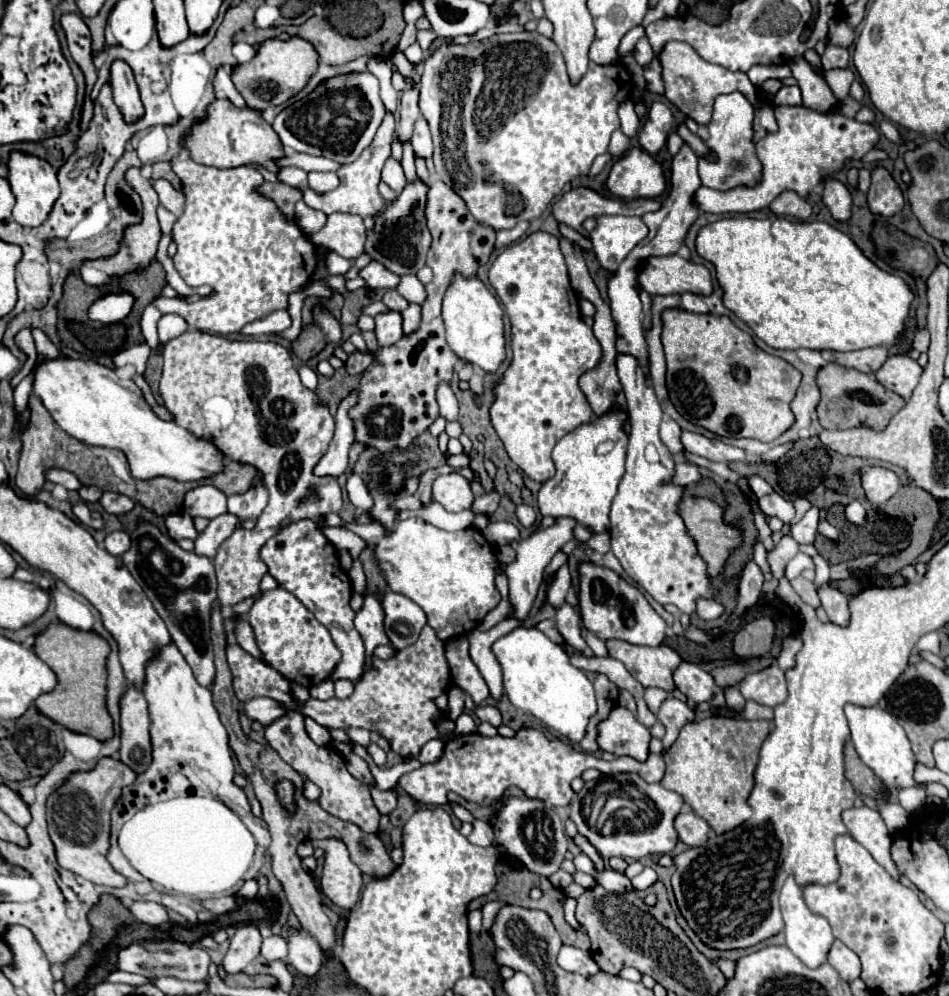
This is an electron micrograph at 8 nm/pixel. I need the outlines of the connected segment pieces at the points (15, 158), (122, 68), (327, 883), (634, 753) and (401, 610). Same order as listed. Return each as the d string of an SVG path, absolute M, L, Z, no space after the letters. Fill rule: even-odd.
M13 150L11 156L9 156L9 162L7 162L7 168L9 168L9 174L7 174L7 180L11 184L11 190L17 198L15 202L15 208L11 212L11 218L15 222L19 222L21 226L39 226L41 222L47 220L49 212L51 212L51 204L57 200L59 196L59 184L57 184L57 176L55 176L55 168L43 160L43 158L37 158L33 154L25 154L25 152L19 152L19 150Z
M113 60L109 84L113 88L115 104L121 108L125 120L135 122L143 114L143 106L139 100L139 92L137 92L137 84L135 84L131 66L123 60Z
M323 838L313 842L325 852L321 892L341 908L353 908L363 888L363 874L351 862L349 850L339 838Z
M615 706L597 726L599 748L613 752L615 756L631 756L643 762L649 756L649 740L649 728L639 724L623 706Z
M387 592L383 598L385 608L385 632L391 640L395 650L411 646L417 638L421 628L427 624L425 612L407 596Z

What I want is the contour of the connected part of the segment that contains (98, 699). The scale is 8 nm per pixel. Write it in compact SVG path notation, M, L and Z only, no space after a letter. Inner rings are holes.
M51 622L37 634L33 650L57 676L57 686L35 700L39 712L73 732L89 734L97 740L111 738L113 720L105 710L105 658L109 654L109 644L95 632L77 630L63 622Z

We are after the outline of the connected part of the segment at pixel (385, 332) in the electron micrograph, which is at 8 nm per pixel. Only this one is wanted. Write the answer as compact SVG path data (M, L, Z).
M387 310L375 316L375 334L379 340L379 346L387 346L387 344L395 344L395 340L399 340L403 336L403 316L401 312L395 310Z

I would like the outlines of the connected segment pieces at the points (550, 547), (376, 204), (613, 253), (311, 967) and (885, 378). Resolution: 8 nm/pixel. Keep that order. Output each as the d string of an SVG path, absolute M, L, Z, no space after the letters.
M557 518L553 526L543 528L543 530L539 530L539 532L535 532L533 536L525 538L525 540L515 540L515 542L511 542L511 548L517 552L517 560L515 560L513 564L505 566L505 574L507 574L507 578L509 578L509 600L511 600L513 608L515 608L511 616L515 616L515 618L519 618L519 620L527 618L527 614L529 614L529 610L531 610L531 606L533 606L533 600L535 600L535 596L537 596L537 588L539 588L539 584L541 584L541 580L543 580L543 570L545 570L545 566L547 566L547 564L551 562L551 558L561 550L561 546L573 538L573 530L575 530L577 524L579 524L579 522L577 522L575 518Z
M387 112L377 134L375 134L375 138L373 138L373 142L369 144L369 148L365 148L355 162L343 164L337 170L337 176L341 178L339 188L333 192L327 192L327 194L317 194L317 192L307 188L303 191L304 202L315 210L323 210L325 214L351 212L351 214L359 214L359 216L375 216L375 212L379 212L379 208L383 208L383 198L377 192L377 184L381 180L381 168L383 168L385 160L391 156L393 132L395 132L395 118L391 112Z
M599 216L595 220L597 220L597 226L591 230L591 242L593 242L595 256L607 272L615 272L619 264L625 260L625 256L631 252L631 248L637 242L641 242L649 230L643 224L643 220L637 216Z
M289 926L285 934L287 934L287 948L289 948L285 960L301 974L315 976L323 962L323 952L319 948L319 942L303 928Z
M889 356L873 376L881 386L907 400L919 382L919 372L923 372L923 368L909 356Z

